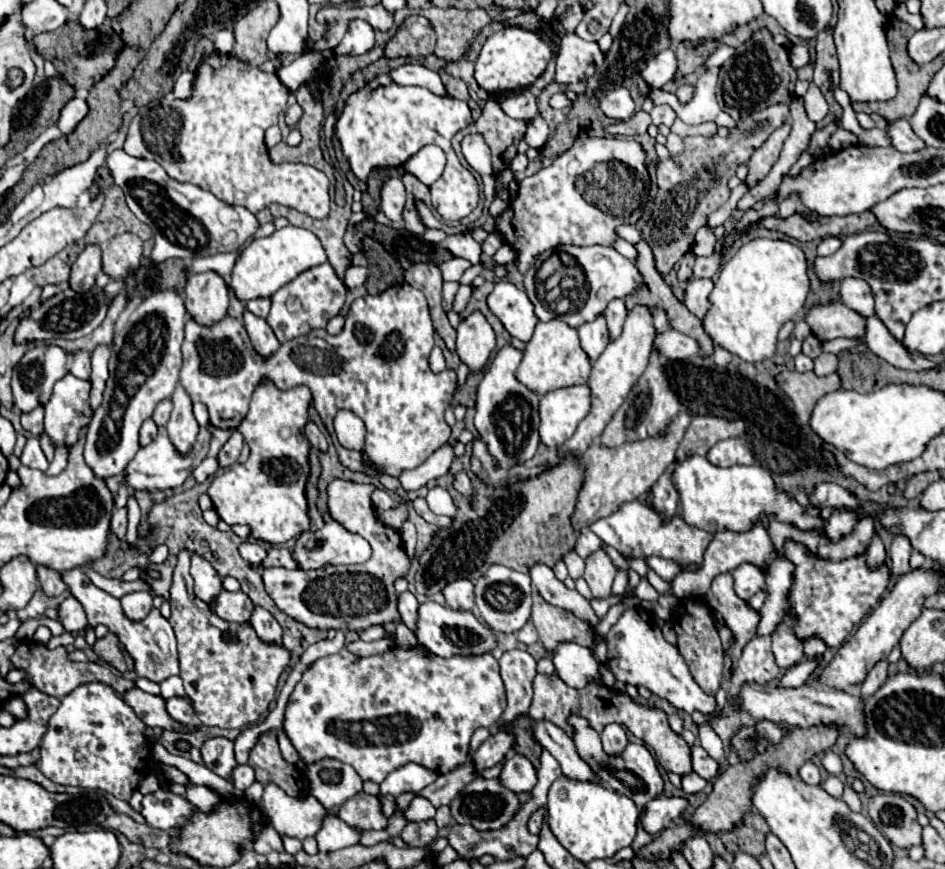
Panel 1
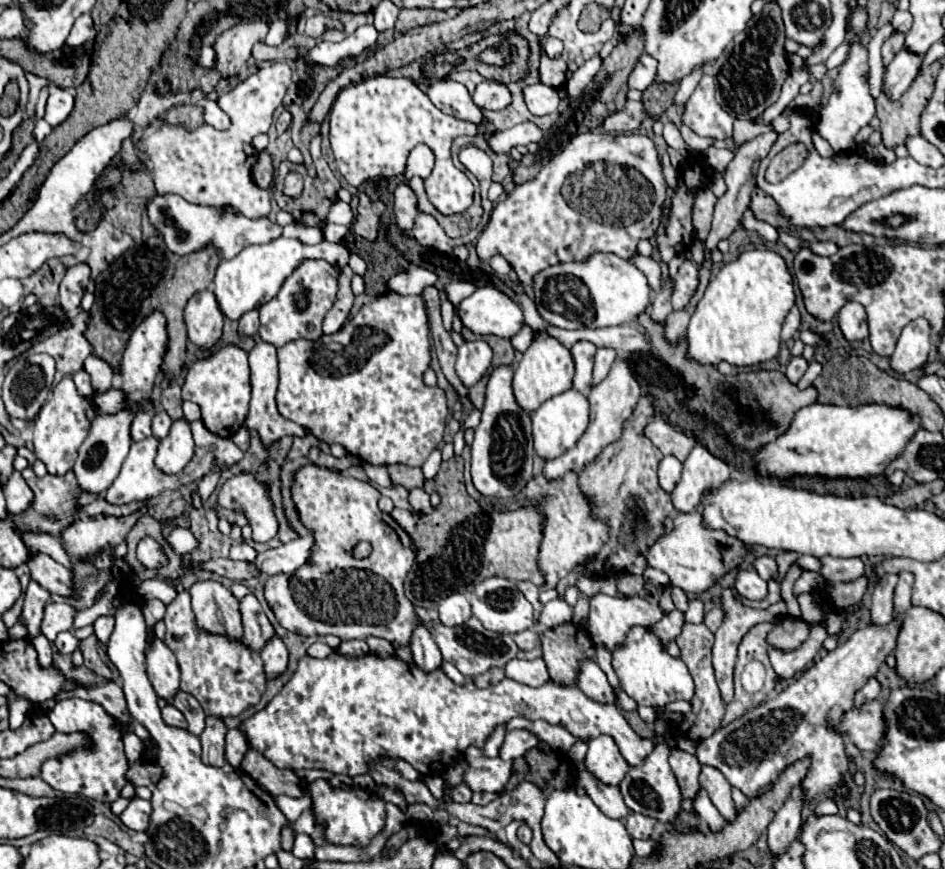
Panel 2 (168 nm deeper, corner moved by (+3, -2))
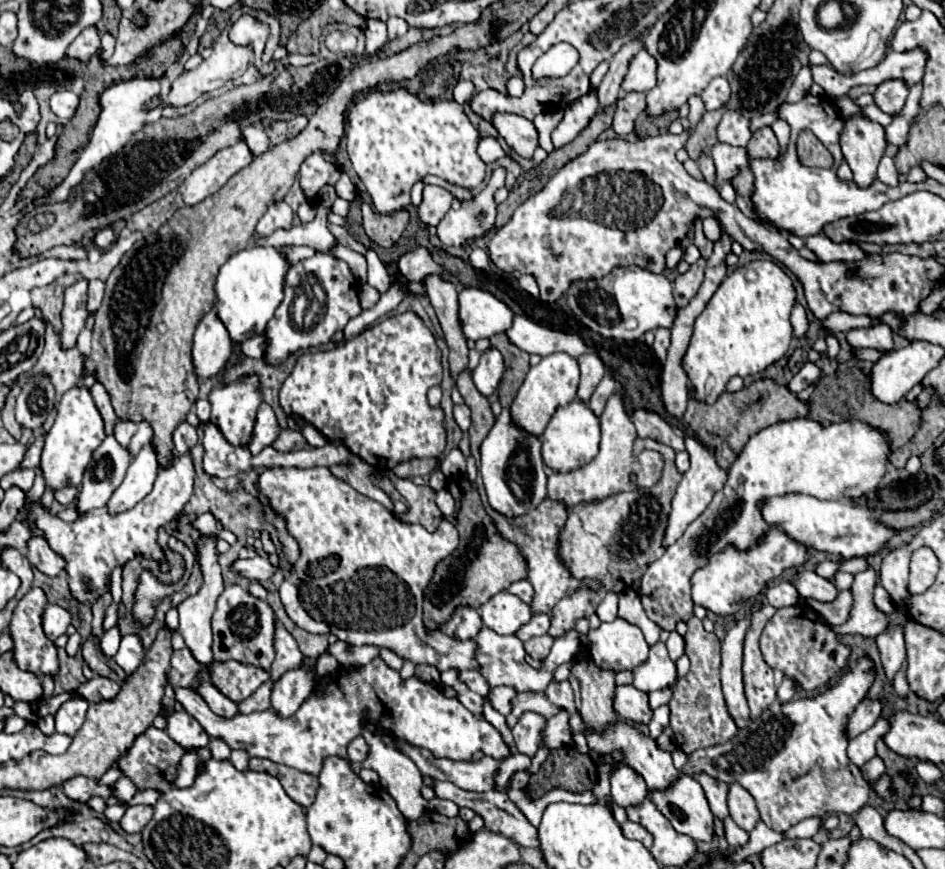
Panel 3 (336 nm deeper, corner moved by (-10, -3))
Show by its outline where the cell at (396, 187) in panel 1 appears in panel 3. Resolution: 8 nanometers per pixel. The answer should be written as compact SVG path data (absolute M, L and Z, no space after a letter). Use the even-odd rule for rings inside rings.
M424 186L424 200L418 206L420 220L428 226L438 226L444 214L450 210L454 196L440 186Z

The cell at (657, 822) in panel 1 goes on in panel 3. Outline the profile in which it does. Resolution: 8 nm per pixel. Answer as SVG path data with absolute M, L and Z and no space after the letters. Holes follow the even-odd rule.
M624 822L624 824L620 824L620 828L622 828L622 834L624 834L626 838L638 840L638 842L642 842L646 848L652 846L650 834L648 834L646 830L642 830L642 826L638 826L636 822Z

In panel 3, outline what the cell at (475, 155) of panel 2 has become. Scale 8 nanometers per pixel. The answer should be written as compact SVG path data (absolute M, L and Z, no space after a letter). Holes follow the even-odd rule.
M496 168L488 186L464 202L454 202L448 214L438 224L438 238L444 246L462 246L464 240L486 236L496 218L494 192L504 186L504 170ZM478 212L484 212L484 220L478 218Z

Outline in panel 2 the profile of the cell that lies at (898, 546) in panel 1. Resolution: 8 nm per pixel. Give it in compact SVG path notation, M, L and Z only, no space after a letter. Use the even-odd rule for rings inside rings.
M887 573L879 579L873 591L873 607L871 607L871 621L873 623L889 623L893 619L893 595L897 585L895 573Z

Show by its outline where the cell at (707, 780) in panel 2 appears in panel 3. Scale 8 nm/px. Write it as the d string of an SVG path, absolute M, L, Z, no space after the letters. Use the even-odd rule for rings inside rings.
M736 782L734 786L730 786L728 792L728 808L732 820L746 832L752 832L756 822L760 820L760 812L756 808L752 794L748 790L742 790L742 786L738 786Z

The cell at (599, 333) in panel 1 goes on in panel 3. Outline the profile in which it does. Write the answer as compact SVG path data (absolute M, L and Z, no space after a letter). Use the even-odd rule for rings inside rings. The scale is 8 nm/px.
M582 354L576 358L580 366L580 384L578 384L578 400L588 402L600 380L604 378L604 364L596 354Z

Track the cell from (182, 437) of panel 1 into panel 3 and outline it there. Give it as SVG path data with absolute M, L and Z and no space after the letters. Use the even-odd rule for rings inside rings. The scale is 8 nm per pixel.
M190 454L174 456L172 466L158 472L158 478L154 482L152 492L138 502L132 510L126 510L122 514L110 516L106 506L90 511L90 514L80 516L76 522L66 524L58 516L54 516L48 510L42 510L40 502L32 504L32 516L36 518L36 526L44 532L50 548L64 558L66 562L66 574L68 574L68 588L76 602L80 604L94 604L108 592L108 578L116 566L124 566L134 556L142 556L146 560L154 560L160 564L162 572L170 570L170 564L166 562L164 550L158 546L158 530L172 522L178 514L182 514L190 494L192 494L192 482L194 482L194 466L190 460Z

